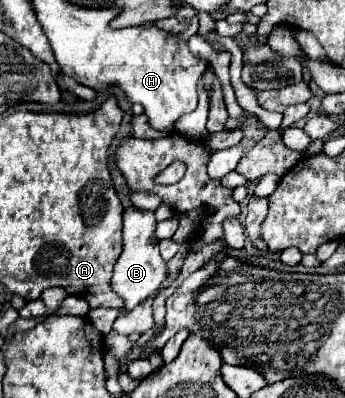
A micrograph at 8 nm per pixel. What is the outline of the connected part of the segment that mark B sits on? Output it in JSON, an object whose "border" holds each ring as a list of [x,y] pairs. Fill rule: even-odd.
{"border":[[[124,209],[124,251],[114,267],[112,291],[124,299],[124,309],[134,309],[142,305],[166,279],[166,263],[158,251],[156,219],[150,211]]]}

